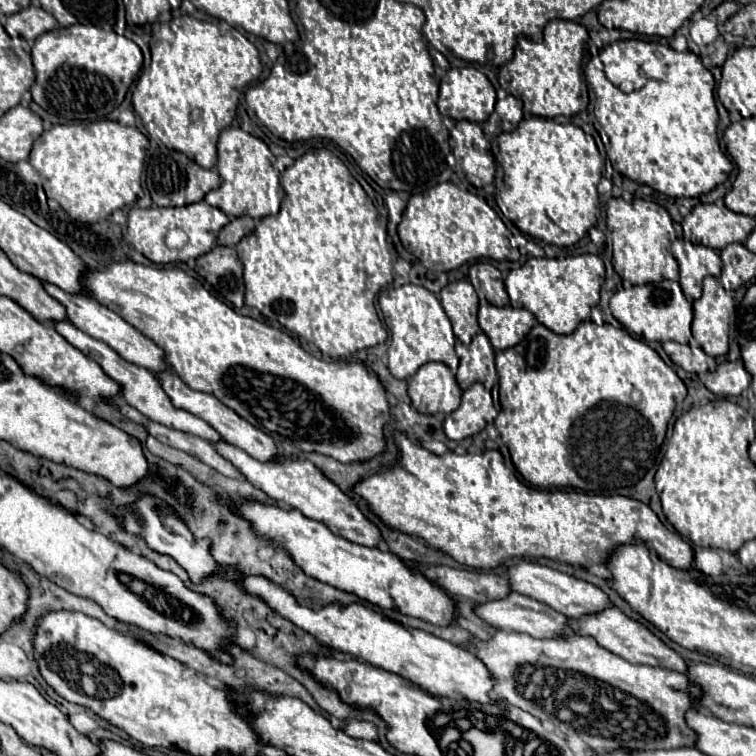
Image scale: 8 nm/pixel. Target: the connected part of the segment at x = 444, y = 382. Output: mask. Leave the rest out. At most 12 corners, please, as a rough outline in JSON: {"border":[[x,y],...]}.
{"border":[[443,363],[408,380],[421,413],[451,413],[461,389]]}

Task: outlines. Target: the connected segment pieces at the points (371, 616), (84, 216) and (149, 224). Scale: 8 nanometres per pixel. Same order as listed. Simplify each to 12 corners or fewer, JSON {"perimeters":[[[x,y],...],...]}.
{"perimeters":[[[241,579],[323,645],[455,701],[493,703],[475,653],[357,603],[297,605]],[[117,121],[51,127],[39,206],[97,223],[143,197],[149,139]],[[205,201],[129,211],[125,239],[153,263],[211,251],[229,219]]]}

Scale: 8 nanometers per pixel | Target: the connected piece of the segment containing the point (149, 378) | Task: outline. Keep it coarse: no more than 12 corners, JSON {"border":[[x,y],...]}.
{"border":[[81,329],[57,333],[123,387],[123,399],[147,419],[211,443],[207,421],[175,409],[155,375],[125,361]]}

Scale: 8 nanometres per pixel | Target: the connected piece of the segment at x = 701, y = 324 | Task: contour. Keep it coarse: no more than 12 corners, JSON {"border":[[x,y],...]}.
{"border":[[703,279],[693,303],[695,341],[711,357],[728,353],[736,312],[719,279]]}

